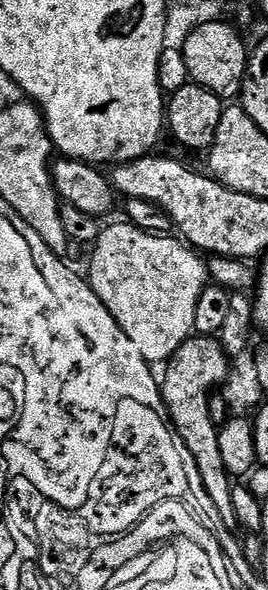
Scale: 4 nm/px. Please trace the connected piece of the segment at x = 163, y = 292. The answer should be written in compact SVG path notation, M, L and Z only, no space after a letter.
M159 234L159 250L91 250L89 262L89 274L87 273L87 281L92 286L93 291L99 296L99 300L103 300L105 307L111 312L111 316L119 324L121 331L133 341L135 346L143 352L143 356L151 364L168 363L176 354L178 348L187 339L194 337L195 334L195 308L199 308L199 296L204 292L207 285L207 262L198 251L184 241L178 240L173 236Z

